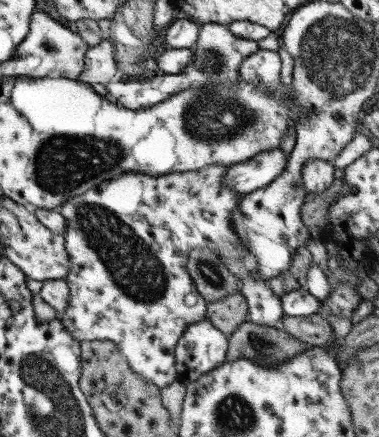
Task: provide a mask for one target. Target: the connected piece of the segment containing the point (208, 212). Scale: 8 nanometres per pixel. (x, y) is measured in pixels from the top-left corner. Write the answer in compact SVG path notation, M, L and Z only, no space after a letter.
M214 164L191 172L158 176L126 171L56 208L67 224L63 236L70 263L68 273L63 278L69 289L67 306L58 319L79 342L108 341L116 344L130 369L159 388L180 379L175 370L177 341L189 325L206 318L206 302L197 292L186 267L185 256L192 248L210 248L233 273L247 305L248 323L268 327L281 325L284 313L279 297L273 294L267 282L253 278L255 271L249 270L243 263L246 249L242 249L241 239L230 227L231 211L241 200L242 194L235 193L222 183L226 170L226 166Z

